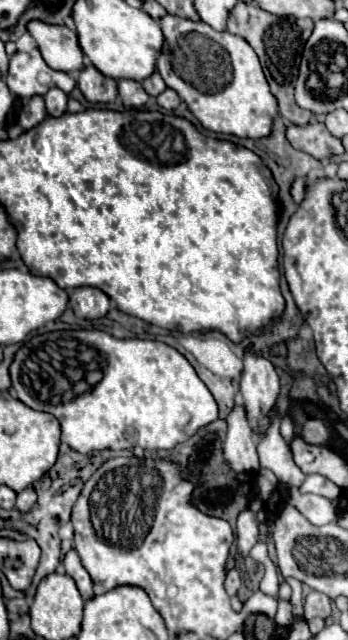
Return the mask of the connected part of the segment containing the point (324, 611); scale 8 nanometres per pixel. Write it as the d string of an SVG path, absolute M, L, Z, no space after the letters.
M312 591L308 597L306 597L306 603L304 603L304 617L306 621L312 619L312 617L330 617L332 615L332 601L324 595L324 593L318 593L318 591Z

